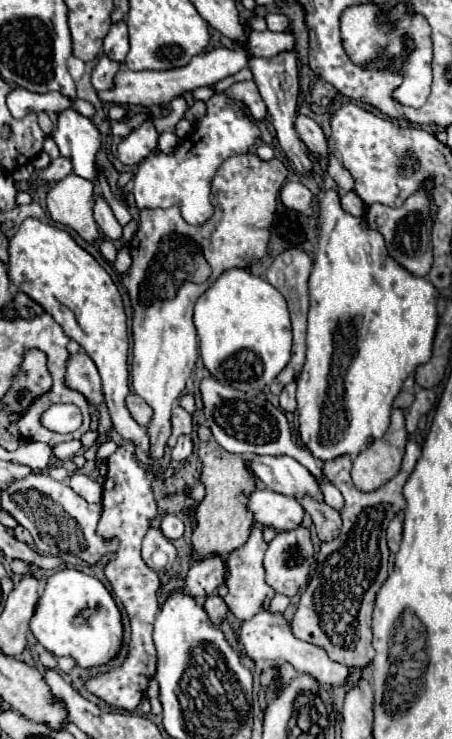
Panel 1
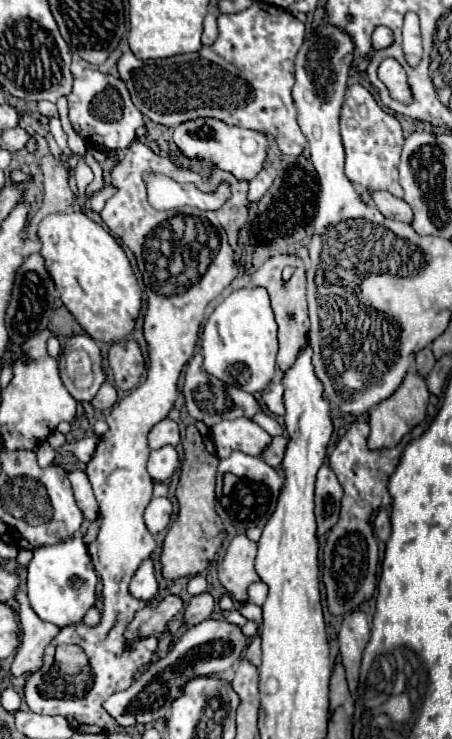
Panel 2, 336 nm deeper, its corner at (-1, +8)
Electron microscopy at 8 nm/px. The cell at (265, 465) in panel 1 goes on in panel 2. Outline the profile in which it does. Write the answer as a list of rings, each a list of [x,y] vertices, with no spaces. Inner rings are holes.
[[[247,418],[217,422],[211,426],[211,436],[219,458],[227,458],[233,450],[261,456],[261,450],[269,446],[271,438],[269,434],[265,434],[265,430],[261,430],[261,426]]]

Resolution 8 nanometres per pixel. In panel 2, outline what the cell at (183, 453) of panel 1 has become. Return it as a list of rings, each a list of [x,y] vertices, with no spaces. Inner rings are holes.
[[[163,446],[161,450],[151,450],[147,470],[153,480],[169,480],[179,464],[179,454],[175,446]]]

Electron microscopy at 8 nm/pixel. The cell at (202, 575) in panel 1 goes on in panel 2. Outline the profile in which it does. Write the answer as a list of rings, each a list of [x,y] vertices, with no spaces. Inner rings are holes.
[[[171,594],[163,598],[161,602],[149,604],[147,608],[139,610],[133,618],[133,622],[127,628],[127,638],[139,640],[141,636],[159,636],[165,628],[167,622],[183,608],[183,600],[177,594]]]

